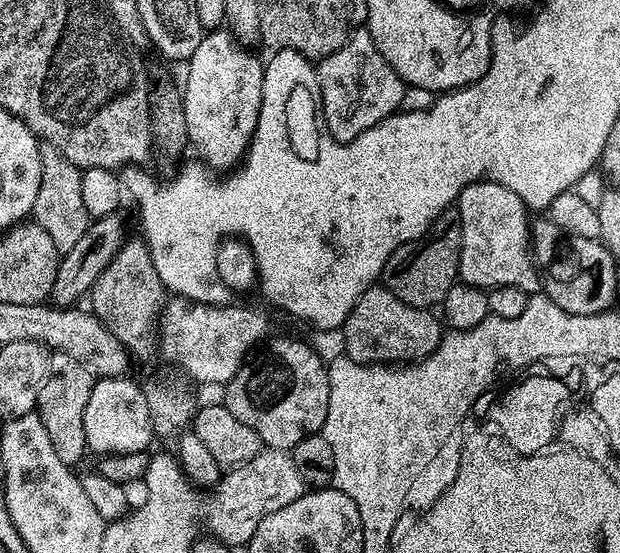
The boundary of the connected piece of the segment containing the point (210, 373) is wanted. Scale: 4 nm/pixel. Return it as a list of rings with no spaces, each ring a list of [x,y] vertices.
[[[178,296],[165,300],[158,326],[159,356],[177,365],[185,378],[193,377],[204,385],[227,386],[249,360],[248,352],[269,336],[268,317],[262,310],[232,304],[207,305]]]

